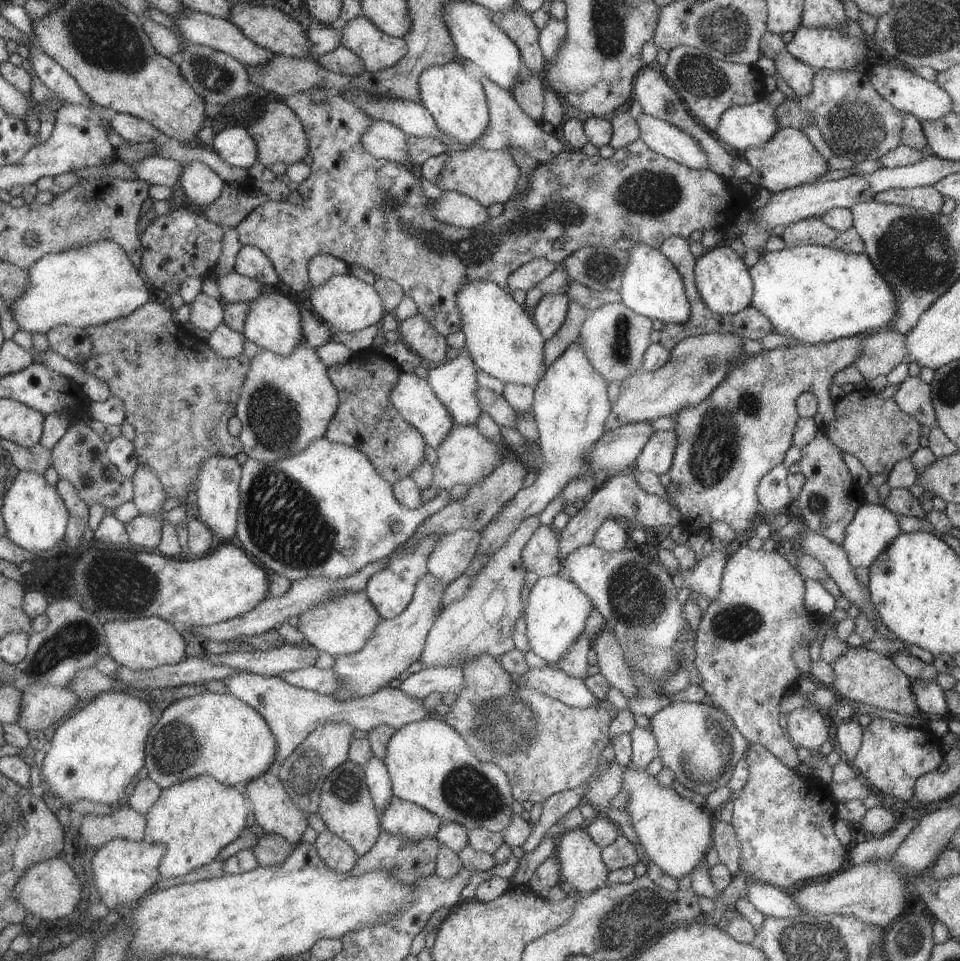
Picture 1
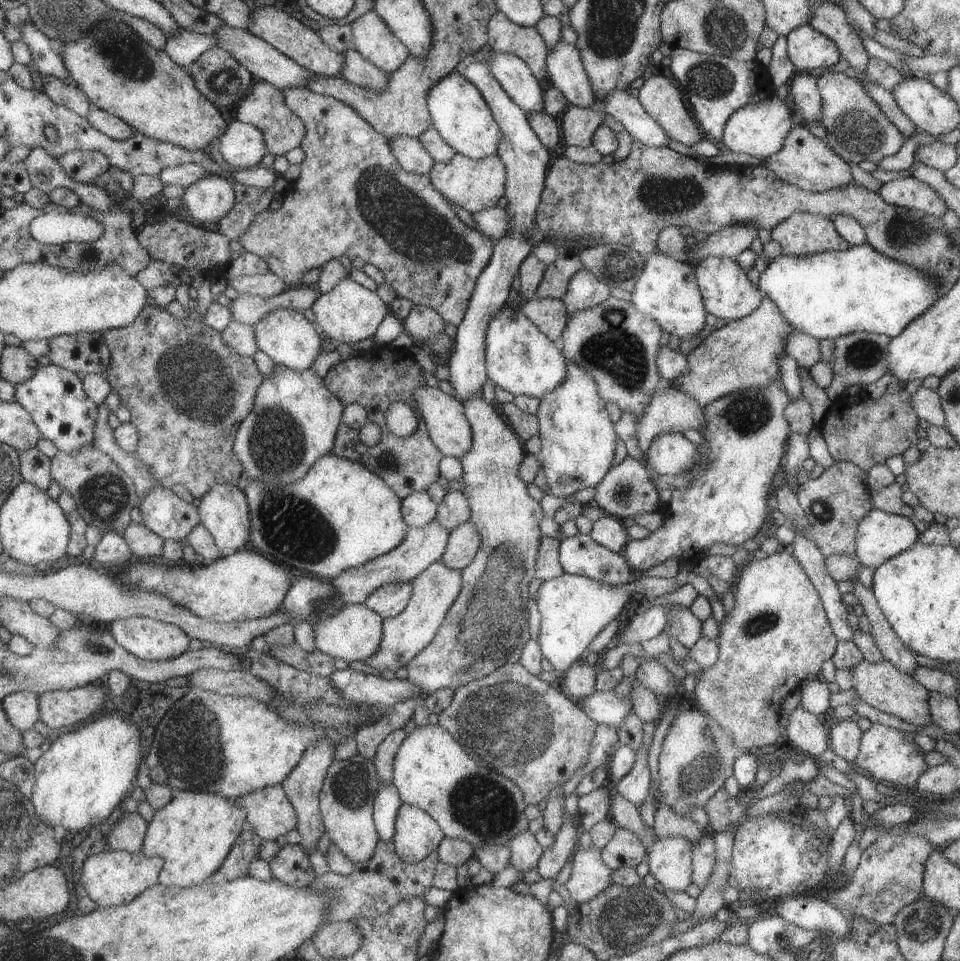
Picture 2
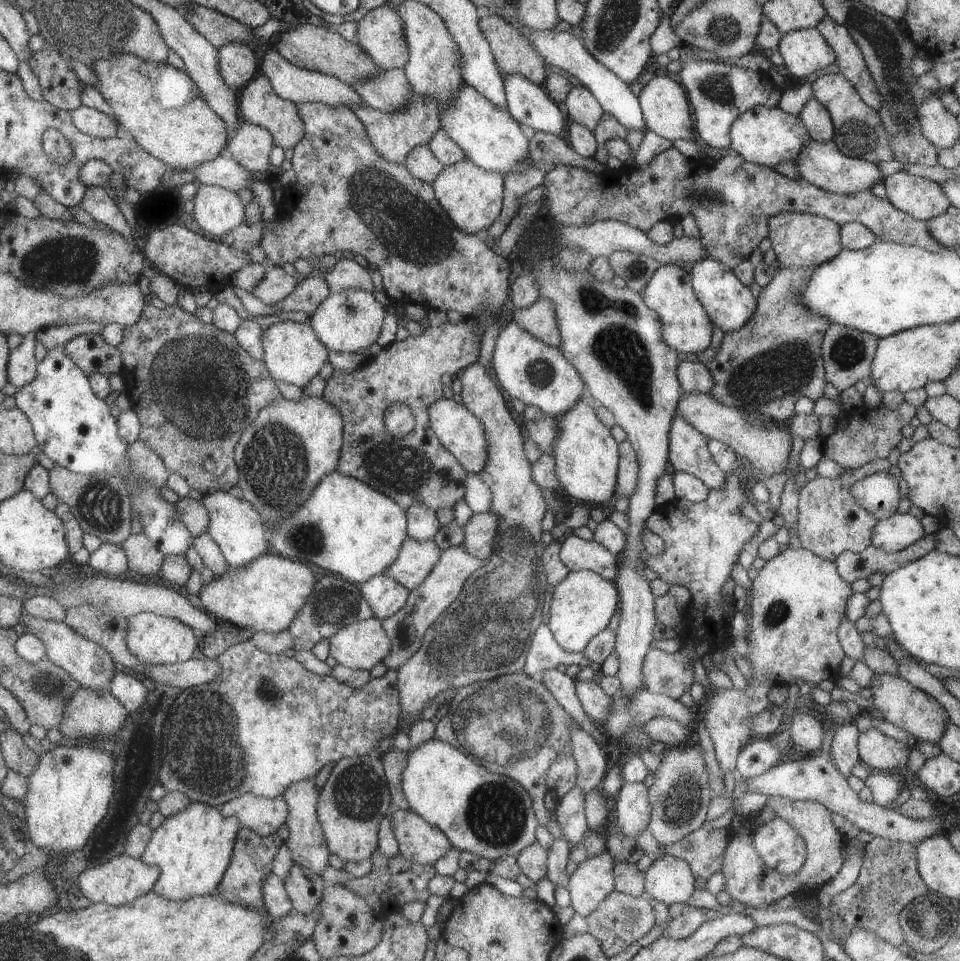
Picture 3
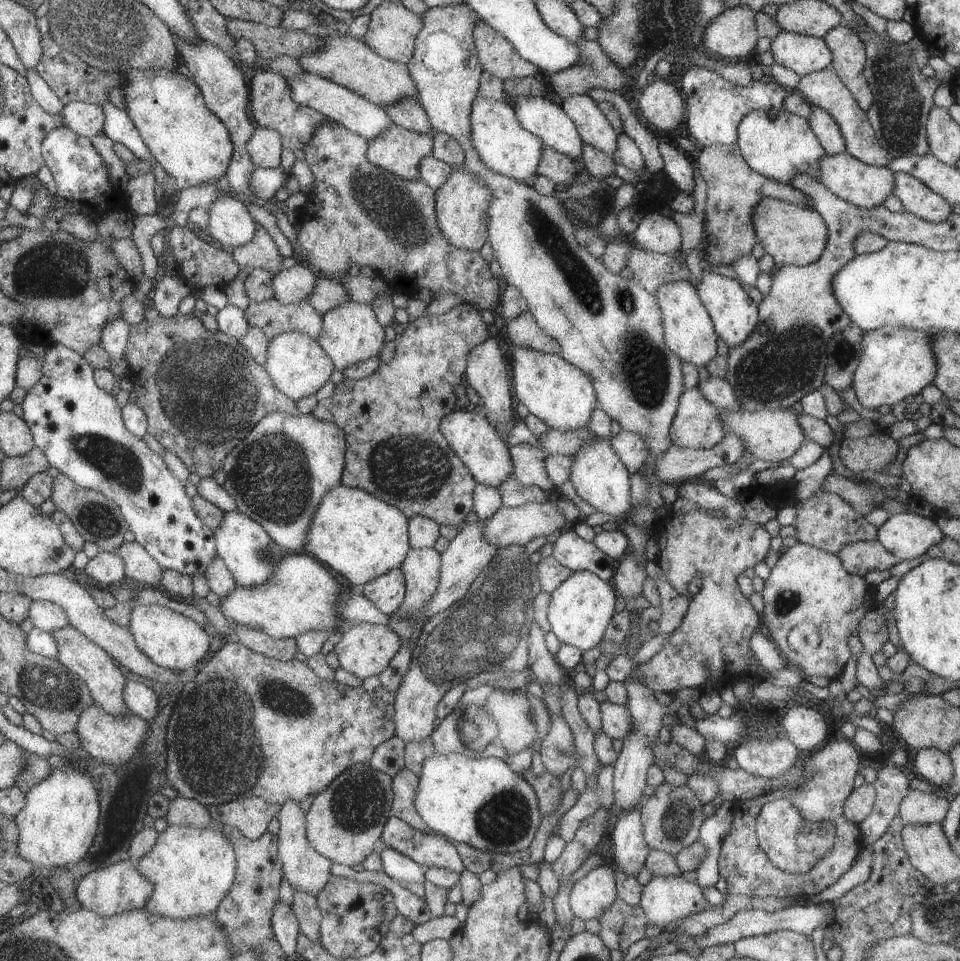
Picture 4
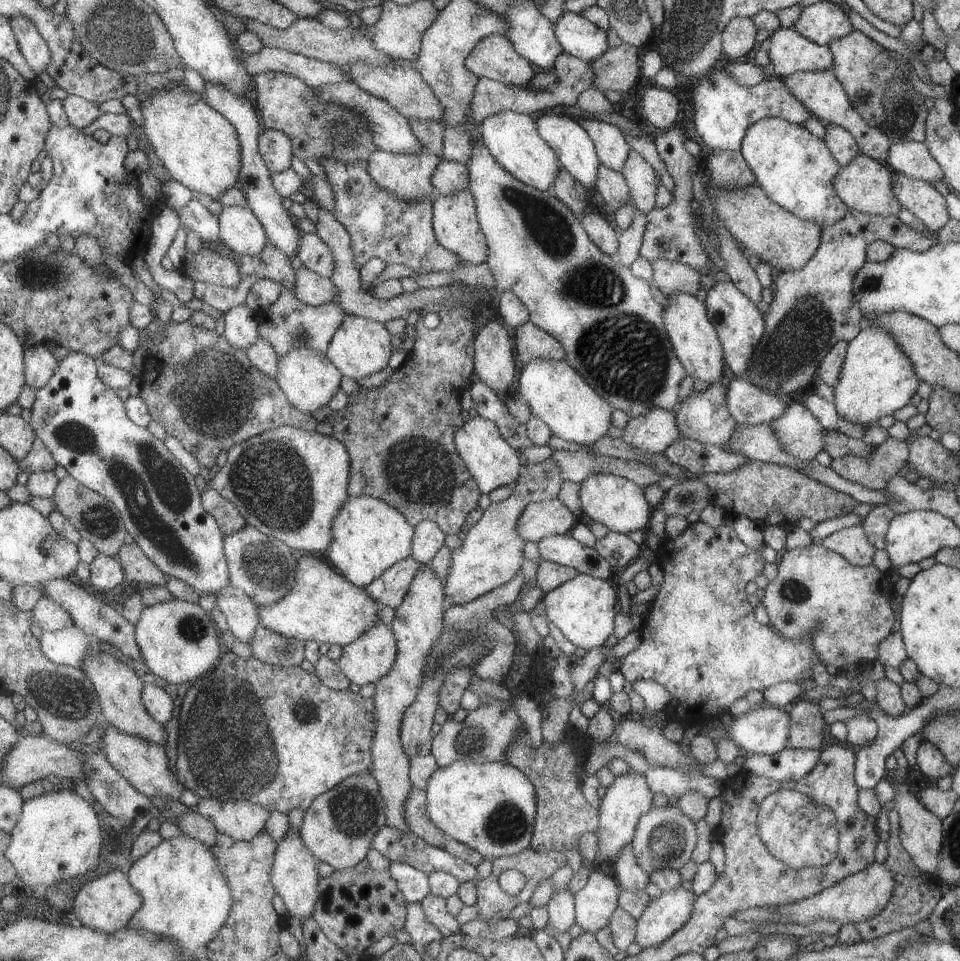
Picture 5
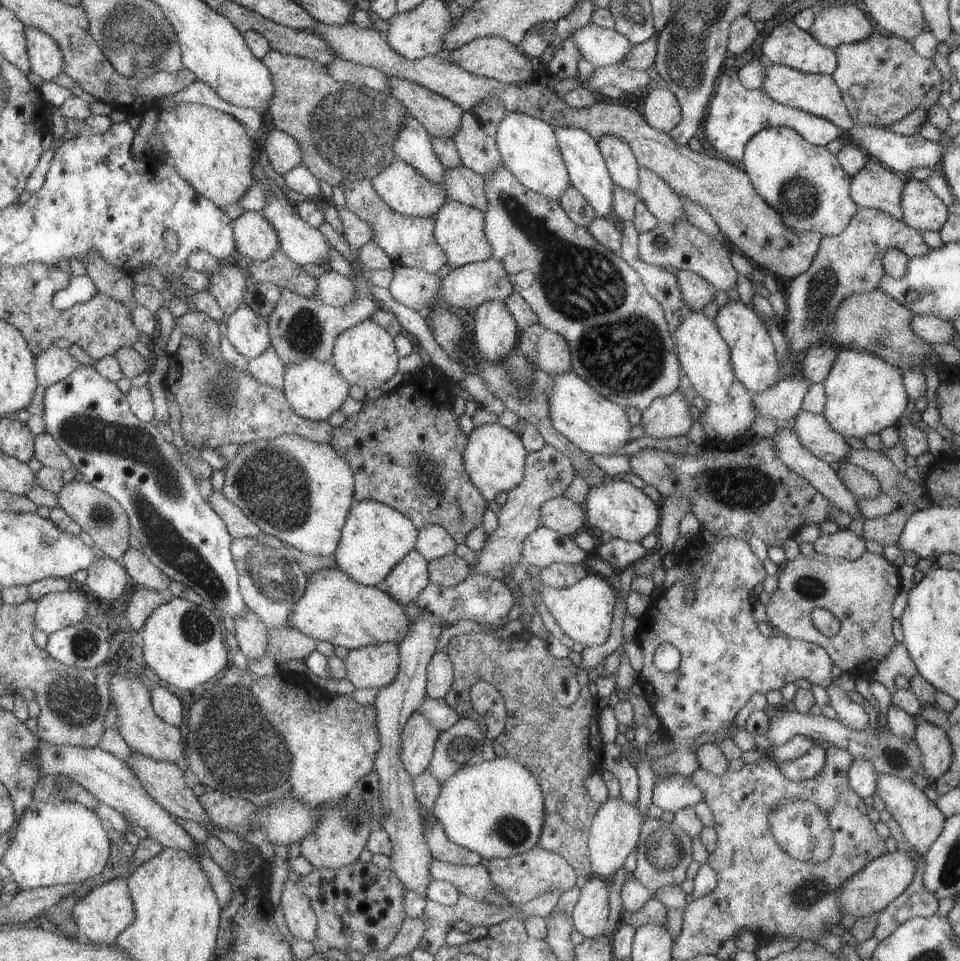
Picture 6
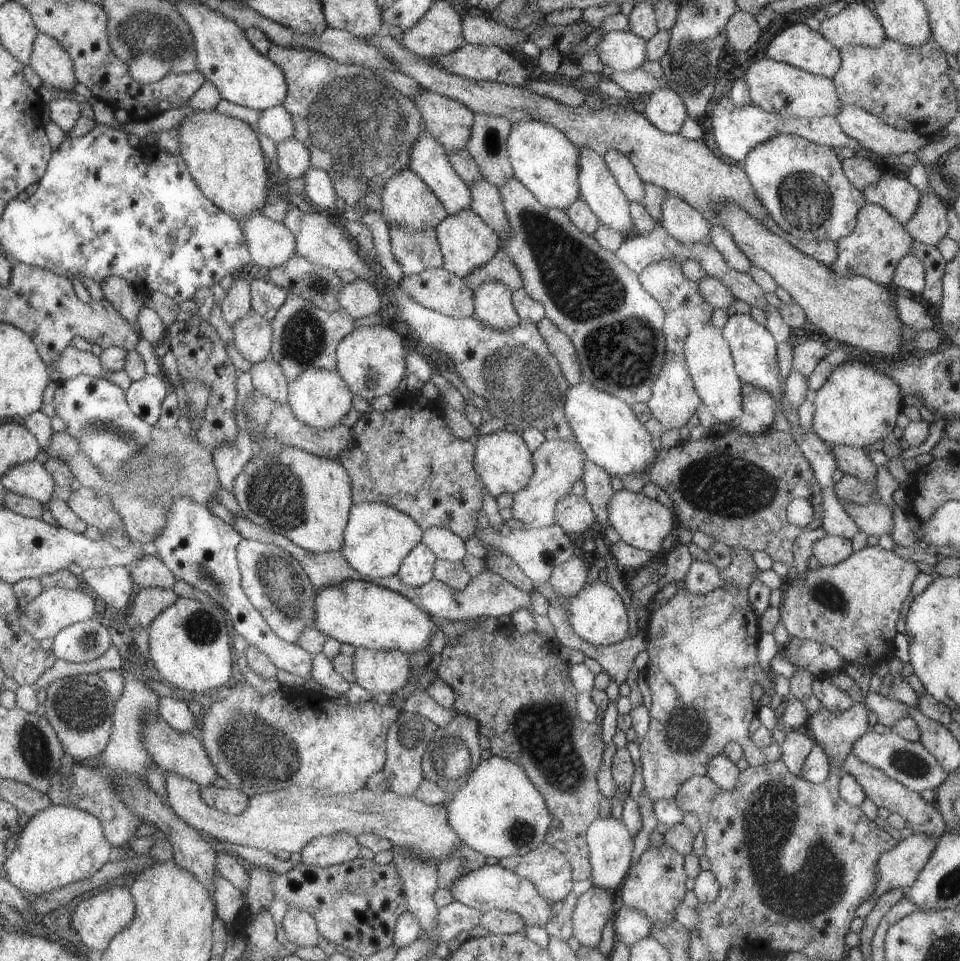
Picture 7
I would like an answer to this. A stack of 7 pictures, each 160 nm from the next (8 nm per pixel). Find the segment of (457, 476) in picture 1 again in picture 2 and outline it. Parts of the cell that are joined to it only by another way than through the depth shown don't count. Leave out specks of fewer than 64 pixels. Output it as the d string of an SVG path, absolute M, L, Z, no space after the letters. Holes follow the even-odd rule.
M481 393L475 398L467 398L463 404L467 423L472 428L472 444L471 450L458 459L463 470L460 482L463 482L462 496L469 506L469 521L477 528L480 544L471 563L460 571L459 595L449 606L435 637L405 667L407 682L419 688L419 692L423 692L426 697L442 688L455 691L473 680L489 676L505 664L518 663L521 650L530 638L527 584L535 577L535 558L542 538L538 524L544 515L539 501L529 496L527 484L517 476L519 462L523 460L526 451L519 444L519 436L497 414L496 405L495 401L486 403Z

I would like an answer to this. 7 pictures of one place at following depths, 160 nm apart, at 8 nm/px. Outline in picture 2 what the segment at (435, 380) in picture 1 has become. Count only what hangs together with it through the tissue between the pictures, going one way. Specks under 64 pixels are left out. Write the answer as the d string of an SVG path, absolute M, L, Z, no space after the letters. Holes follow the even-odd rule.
M463 52L463 58L457 62L454 71L475 86L499 128L501 138L499 138L496 156L505 168L504 197L507 199L506 210L509 216L507 228L509 230L503 238L497 240L497 244L493 245L492 257L476 279L476 286L465 308L463 319L457 326L452 351L443 361L449 370L447 382L453 388L452 398L461 405L465 404L467 398L479 396L488 378L485 367L485 330L489 326L489 320L503 308L509 296L513 276L515 272L518 272L521 262L532 253L531 240L529 240L531 224L534 222L534 215L540 202L541 192L543 192L546 170L553 156L553 152L543 147L535 132L529 127L526 113L505 95L497 80L493 78L491 70L487 68L486 60L477 61L474 54L475 52L471 54Z

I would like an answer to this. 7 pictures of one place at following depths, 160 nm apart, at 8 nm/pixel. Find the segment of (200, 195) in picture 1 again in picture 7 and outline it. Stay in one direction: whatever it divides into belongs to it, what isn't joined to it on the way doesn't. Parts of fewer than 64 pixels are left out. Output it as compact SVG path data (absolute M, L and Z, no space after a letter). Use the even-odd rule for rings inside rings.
M251 213L241 221L251 265L259 268L277 268L295 255L295 238L289 228L260 213Z

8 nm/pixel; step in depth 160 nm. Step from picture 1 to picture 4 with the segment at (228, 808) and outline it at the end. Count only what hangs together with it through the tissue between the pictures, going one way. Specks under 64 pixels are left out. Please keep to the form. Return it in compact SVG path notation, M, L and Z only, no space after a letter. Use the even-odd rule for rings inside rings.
M215 822L203 828L167 824L165 830L158 833L153 848L148 850L145 856L134 861L135 868L140 875L152 882L151 896L143 906L151 915L159 915L168 919L188 919L213 914L219 901L227 894L236 869L234 850L222 831L223 827Z

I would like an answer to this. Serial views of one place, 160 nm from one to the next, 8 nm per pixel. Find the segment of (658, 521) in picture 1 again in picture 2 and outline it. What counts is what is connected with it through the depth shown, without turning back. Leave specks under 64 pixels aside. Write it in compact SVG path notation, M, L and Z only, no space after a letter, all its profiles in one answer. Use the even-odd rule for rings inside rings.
M628 455L619 464L610 468L595 489L594 499L597 507L604 514L617 518L633 519L637 514L657 512L657 507L661 503L658 492L649 482L645 466Z

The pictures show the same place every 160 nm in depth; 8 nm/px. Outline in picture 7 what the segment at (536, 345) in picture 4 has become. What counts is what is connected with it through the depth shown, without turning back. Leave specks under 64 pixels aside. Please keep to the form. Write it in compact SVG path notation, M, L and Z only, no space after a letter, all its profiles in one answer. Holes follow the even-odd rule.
M547 318L539 320L536 324L539 336L545 340L549 353L555 356L563 378L567 380L569 387L579 384L582 381L581 370L579 370L579 362L577 362L575 348L573 348L571 340L568 340L563 332L557 330L555 324L552 324Z

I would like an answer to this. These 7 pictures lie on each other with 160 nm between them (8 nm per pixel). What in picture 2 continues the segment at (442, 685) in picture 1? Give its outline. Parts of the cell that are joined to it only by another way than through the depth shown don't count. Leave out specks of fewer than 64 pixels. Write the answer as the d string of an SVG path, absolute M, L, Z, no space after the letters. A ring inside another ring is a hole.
M349 666L343 670L334 669L327 678L341 696L360 705L379 704L385 708L413 698L426 698L407 679L384 680L381 676L353 672Z

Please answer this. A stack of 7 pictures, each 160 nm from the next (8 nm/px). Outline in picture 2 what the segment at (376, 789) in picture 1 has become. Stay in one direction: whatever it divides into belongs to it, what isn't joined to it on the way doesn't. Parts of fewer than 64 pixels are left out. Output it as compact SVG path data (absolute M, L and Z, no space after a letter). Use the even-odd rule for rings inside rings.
M379 779L379 788L373 802L372 818L381 842L393 842L395 834L395 818L402 802L395 786Z

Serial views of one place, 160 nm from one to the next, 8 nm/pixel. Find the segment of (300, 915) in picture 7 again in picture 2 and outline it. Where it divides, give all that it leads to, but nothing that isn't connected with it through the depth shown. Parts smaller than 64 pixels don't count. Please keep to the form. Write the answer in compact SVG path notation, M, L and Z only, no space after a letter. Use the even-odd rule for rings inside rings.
M317 740L315 744L311 744L311 748L307 748L303 752L303 756L299 758L299 762L295 764L295 768L287 774L287 778L280 784L281 789L291 807L297 816L295 829L301 836L301 841L298 843L302 851L307 855L315 846L318 839L324 833L322 817L318 810L319 792L326 776L327 768L334 762L334 748L329 740Z

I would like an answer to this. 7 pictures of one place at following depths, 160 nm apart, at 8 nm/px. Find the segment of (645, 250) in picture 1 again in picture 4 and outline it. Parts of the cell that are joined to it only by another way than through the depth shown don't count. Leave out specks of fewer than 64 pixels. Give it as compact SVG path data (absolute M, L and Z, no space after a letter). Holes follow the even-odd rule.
M689 281L664 282L658 286L653 296L661 311L664 341L667 348L682 362L691 362L696 367L705 366L715 356L718 336L715 334L706 308L697 296L696 289Z

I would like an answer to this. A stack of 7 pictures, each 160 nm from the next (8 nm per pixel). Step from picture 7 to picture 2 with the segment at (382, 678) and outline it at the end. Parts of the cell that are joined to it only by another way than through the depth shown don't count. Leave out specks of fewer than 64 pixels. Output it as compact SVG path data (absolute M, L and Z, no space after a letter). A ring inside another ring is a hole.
M362 604L347 605L335 612L333 616L319 620L313 624L313 636L315 649L323 652L325 656L333 659L341 659L346 663L365 662L373 656L379 648L382 638L382 618Z

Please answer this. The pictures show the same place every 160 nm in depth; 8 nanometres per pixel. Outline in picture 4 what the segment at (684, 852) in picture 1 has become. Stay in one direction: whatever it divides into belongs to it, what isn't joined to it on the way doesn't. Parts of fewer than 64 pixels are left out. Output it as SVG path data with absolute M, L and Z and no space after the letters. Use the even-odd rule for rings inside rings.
M652 875L650 880L642 886L639 905L648 920L648 924L655 924L655 926L661 927L662 931L671 929L691 913L709 908L709 904L701 895L700 886L696 882L688 882L682 875Z

